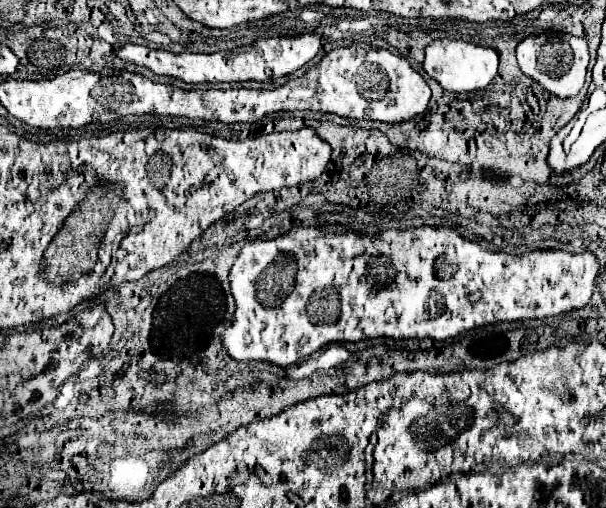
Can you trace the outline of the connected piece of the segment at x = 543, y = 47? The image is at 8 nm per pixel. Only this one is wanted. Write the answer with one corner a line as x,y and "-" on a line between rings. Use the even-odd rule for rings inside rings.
545,32
539,36
527,36
517,46
517,60
521,72
539,82
547,92
559,98
573,98
585,84
585,72
589,64
587,40
563,32

